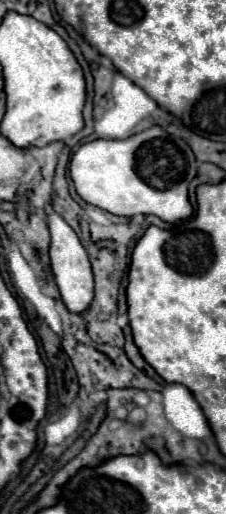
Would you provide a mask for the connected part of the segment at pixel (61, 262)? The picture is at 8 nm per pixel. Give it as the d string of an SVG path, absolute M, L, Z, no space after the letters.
M46 206L46 212L48 212L48 230L52 234L50 264L52 264L52 272L54 272L58 288L60 288L62 300L70 312L84 312L90 306L92 296L94 296L94 278L92 278L88 254L86 254L84 246L80 244L76 232L70 228L70 224L60 214L56 214L52 210L52 206Z

